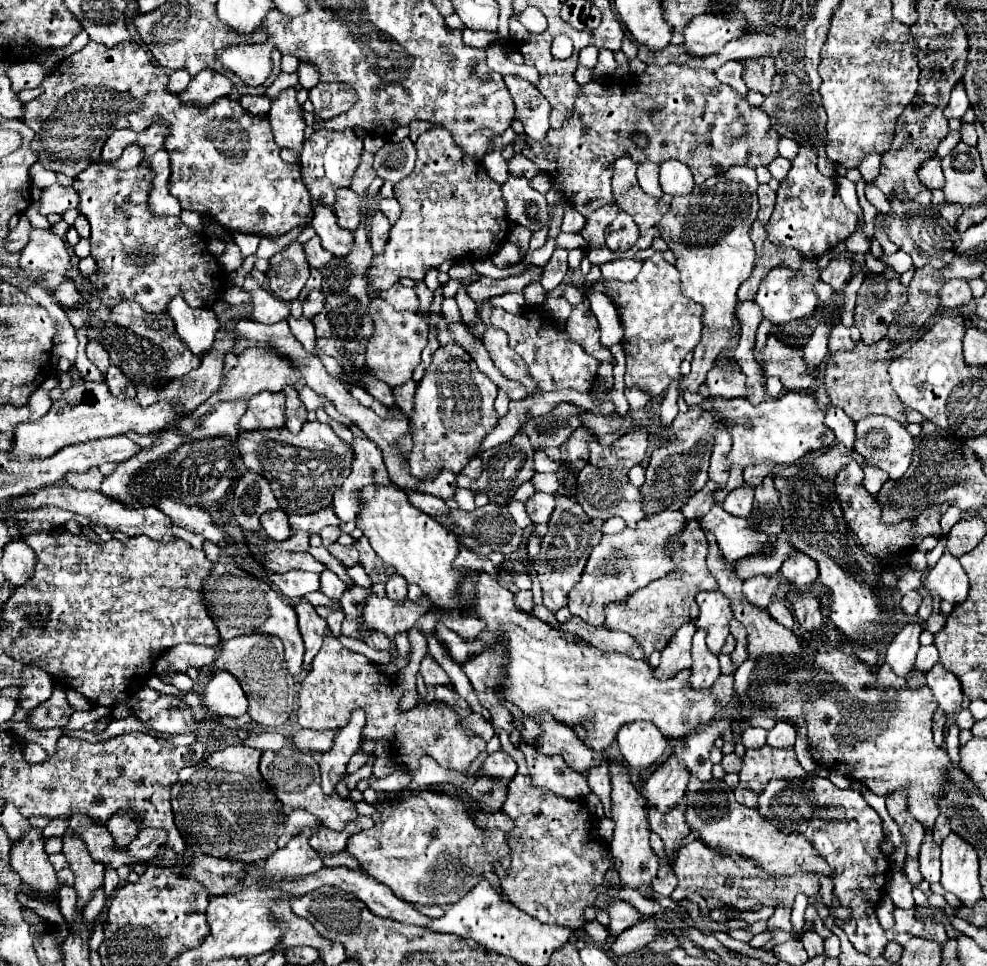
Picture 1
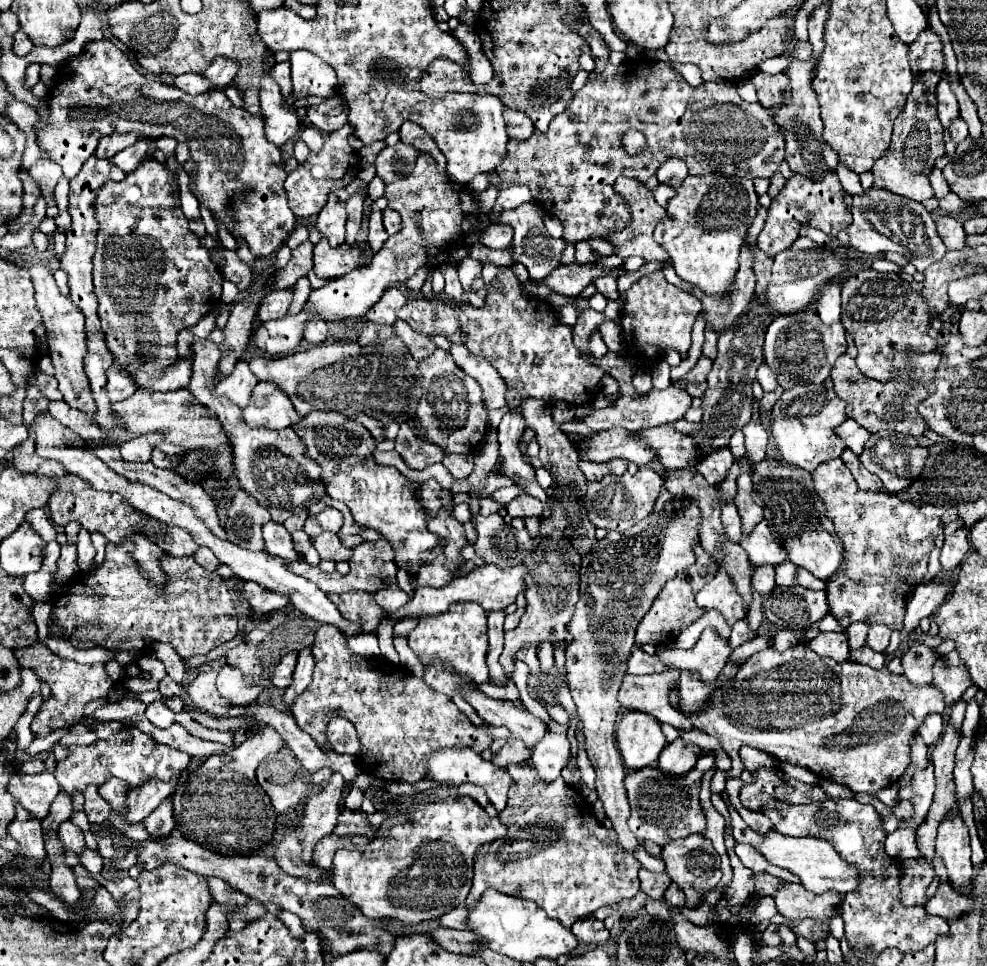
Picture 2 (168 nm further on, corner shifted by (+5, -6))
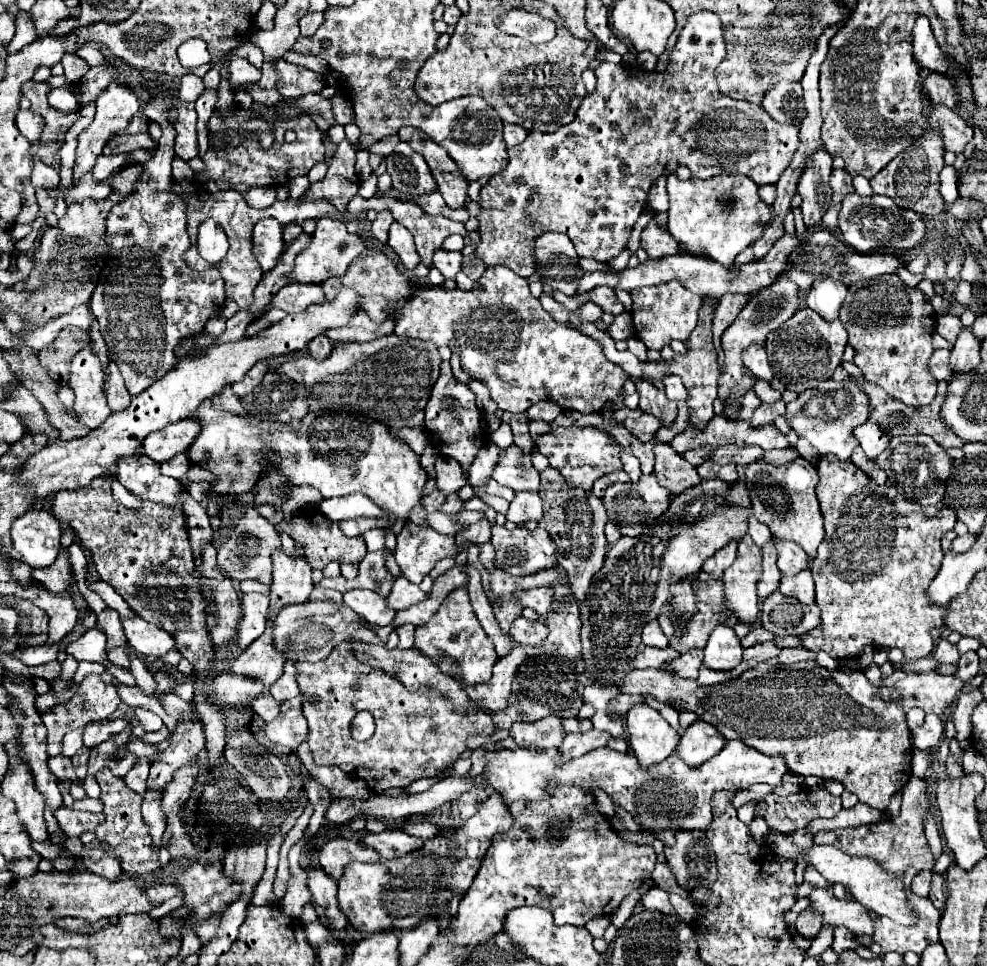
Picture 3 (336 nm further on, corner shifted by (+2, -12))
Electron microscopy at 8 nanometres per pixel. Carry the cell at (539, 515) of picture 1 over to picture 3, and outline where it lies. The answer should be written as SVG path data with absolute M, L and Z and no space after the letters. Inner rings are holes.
M533 491L515 493L515 499L511 501L511 507L509 507L509 513L507 513L507 521L521 525L527 519L539 521L541 517L543 517L543 509L541 509L539 493L533 493Z

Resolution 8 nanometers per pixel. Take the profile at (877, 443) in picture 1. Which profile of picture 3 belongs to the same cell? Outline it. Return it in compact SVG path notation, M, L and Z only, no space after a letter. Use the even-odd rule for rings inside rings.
M901 435L893 437L891 445L875 459L887 473L887 483L893 485L903 497L919 503L919 505L933 505L933 507L947 507L945 505L945 481L951 475L953 459L947 451L935 443L929 435Z

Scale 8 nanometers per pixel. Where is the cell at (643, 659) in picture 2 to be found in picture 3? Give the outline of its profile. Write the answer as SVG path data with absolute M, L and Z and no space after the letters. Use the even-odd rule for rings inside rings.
M691 649L691 651L683 653L681 657L673 659L671 667L673 667L675 673L677 673L679 677L683 677L683 679L697 679L697 675L699 675L699 667L703 665L701 661L703 661L703 651L699 651L699 649Z

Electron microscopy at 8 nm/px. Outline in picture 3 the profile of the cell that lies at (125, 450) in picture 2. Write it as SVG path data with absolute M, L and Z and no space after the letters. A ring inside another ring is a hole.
M181 419L177 423L159 429L143 441L143 453L149 455L155 463L169 461L171 457L185 453L195 441L197 433L201 433L201 425L197 419Z

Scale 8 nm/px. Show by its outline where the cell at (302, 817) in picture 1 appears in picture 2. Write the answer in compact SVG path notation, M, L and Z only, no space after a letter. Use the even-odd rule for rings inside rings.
M284 837L278 843L274 851L274 861L288 875L294 873L294 877L302 877L308 881L322 881L322 875L318 875L320 869L316 869L314 865L312 867L300 865L300 841L294 837Z

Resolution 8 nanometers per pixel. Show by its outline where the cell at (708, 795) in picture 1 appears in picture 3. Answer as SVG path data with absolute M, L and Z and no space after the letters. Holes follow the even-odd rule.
M813 845L809 851L805 851L805 857L809 859L809 865L813 865L827 881L845 885L849 889L849 893L855 897L855 901L859 901L867 909L875 911L877 915L889 917L901 925L915 925L917 913L911 909L911 905L907 901L905 883L899 877L895 877L893 873L887 873L879 863L875 863L875 859L851 857L831 845Z

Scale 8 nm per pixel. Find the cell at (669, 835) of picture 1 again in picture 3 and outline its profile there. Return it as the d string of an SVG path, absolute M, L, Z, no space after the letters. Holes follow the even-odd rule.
M727 741L727 745L715 755L711 757L711 761L705 761L701 767L689 767L685 765L685 761L681 761L679 757L669 755L667 759L663 759L661 763L655 763L647 769L643 769L635 757L635 753L625 751L613 751L609 747L603 749L593 749L573 761L563 761L559 763L559 749L547 749L547 751L539 751L535 747L517 747L517 749L503 749L503 751L489 751L489 763L487 763L487 771L489 771L489 781L491 781L491 789L501 793L509 803L513 801L539 801L539 799L547 799L551 797L551 787L563 787L563 785L577 785L577 787L587 787L589 791L593 789L601 789L603 793L607 793L615 805L621 805L627 813L633 815L633 819L641 825L643 831L655 833L659 841L663 841L665 845L673 845L675 843L675 833L679 829L705 829L711 823L711 801L713 801L713 793L721 791L721 789L731 789L731 785L735 785L737 791L741 789L749 789L755 783L769 783L773 787L781 785L783 775L789 771L787 763L783 757L769 757L763 755L761 751L747 747L741 741Z

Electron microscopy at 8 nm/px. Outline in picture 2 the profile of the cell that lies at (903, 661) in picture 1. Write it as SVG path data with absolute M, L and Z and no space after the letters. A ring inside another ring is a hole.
M932 579L930 585L918 585L914 589L906 605L906 617L904 617L904 629L902 629L904 637L910 637L910 633L918 627L920 619L932 617L936 613L936 609L950 593L950 585L952 585L952 579L944 579L944 583L940 583L940 579Z

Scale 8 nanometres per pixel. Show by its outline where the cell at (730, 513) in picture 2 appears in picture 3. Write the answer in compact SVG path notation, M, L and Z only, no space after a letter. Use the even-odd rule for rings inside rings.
M735 543L727 545L723 551L715 553L711 559L707 559L707 563L703 565L701 571L705 571L711 577L721 577L723 571L735 561L735 553L737 553L737 545Z

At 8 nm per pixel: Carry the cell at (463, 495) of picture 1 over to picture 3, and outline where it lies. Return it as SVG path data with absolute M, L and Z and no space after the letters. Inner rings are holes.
M433 511L433 513L431 513L429 517L427 517L427 523L429 523L429 527L437 529L439 533L449 533L449 535L459 535L459 533L463 531L463 527L455 525L453 517L455 517L455 515L445 515L445 513L441 513L441 511Z

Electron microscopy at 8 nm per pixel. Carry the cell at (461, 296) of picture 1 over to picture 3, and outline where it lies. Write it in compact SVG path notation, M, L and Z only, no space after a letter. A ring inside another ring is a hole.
M437 249L433 253L433 267L437 267L445 279L455 279L455 275L461 271L461 259L461 251Z

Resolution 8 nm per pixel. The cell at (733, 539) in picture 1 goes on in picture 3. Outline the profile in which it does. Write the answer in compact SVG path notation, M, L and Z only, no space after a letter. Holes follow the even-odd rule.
M779 541L779 571L783 575L797 575L803 569L809 569L807 553L801 545L795 545L793 541Z

